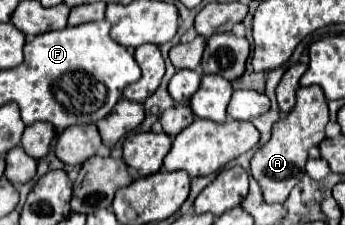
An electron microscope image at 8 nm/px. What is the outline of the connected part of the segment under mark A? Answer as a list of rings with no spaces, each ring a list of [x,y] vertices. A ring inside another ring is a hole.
[[[306,86],[298,88],[296,92],[296,106],[292,112],[288,112],[282,120],[278,120],[272,128],[272,138],[256,150],[252,156],[252,176],[262,188],[264,202],[274,204],[288,198],[290,190],[302,180],[306,174],[304,166],[308,160],[308,150],[312,146],[318,146],[326,134],[324,128],[328,124],[328,100],[320,86]]]

